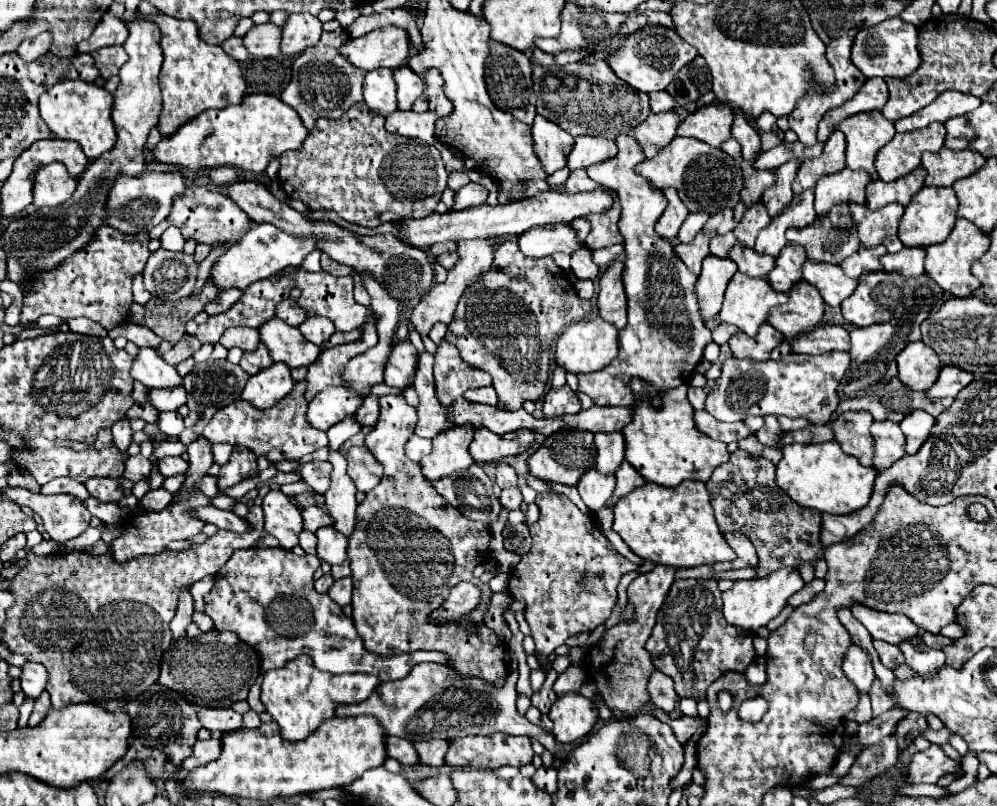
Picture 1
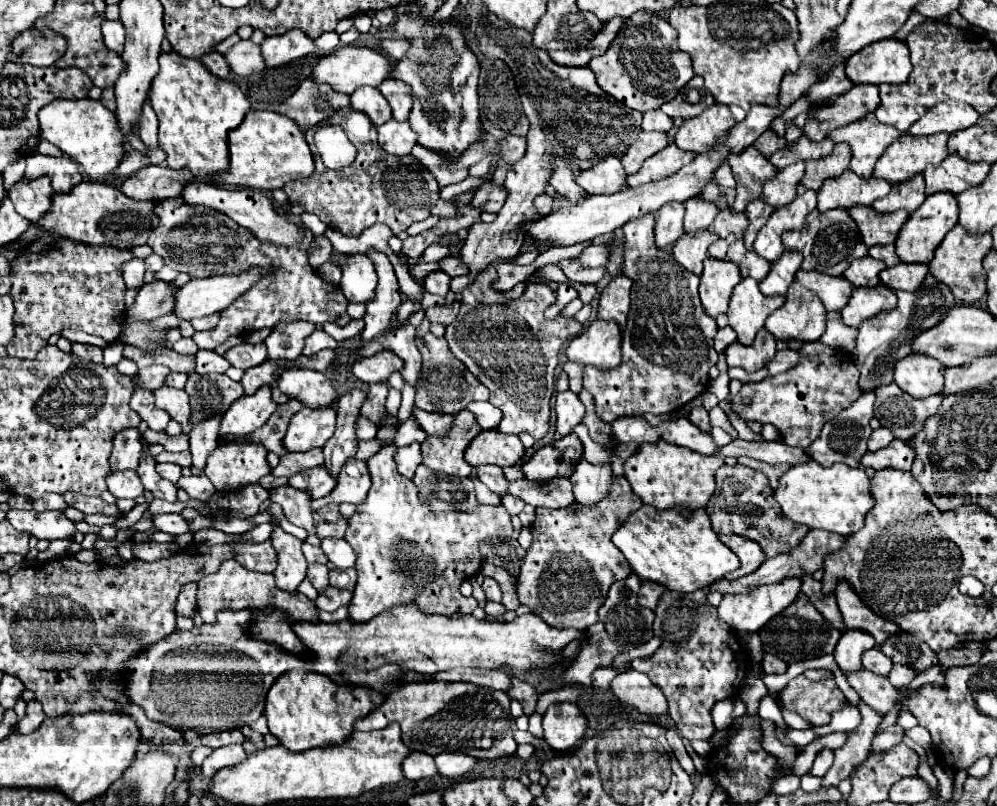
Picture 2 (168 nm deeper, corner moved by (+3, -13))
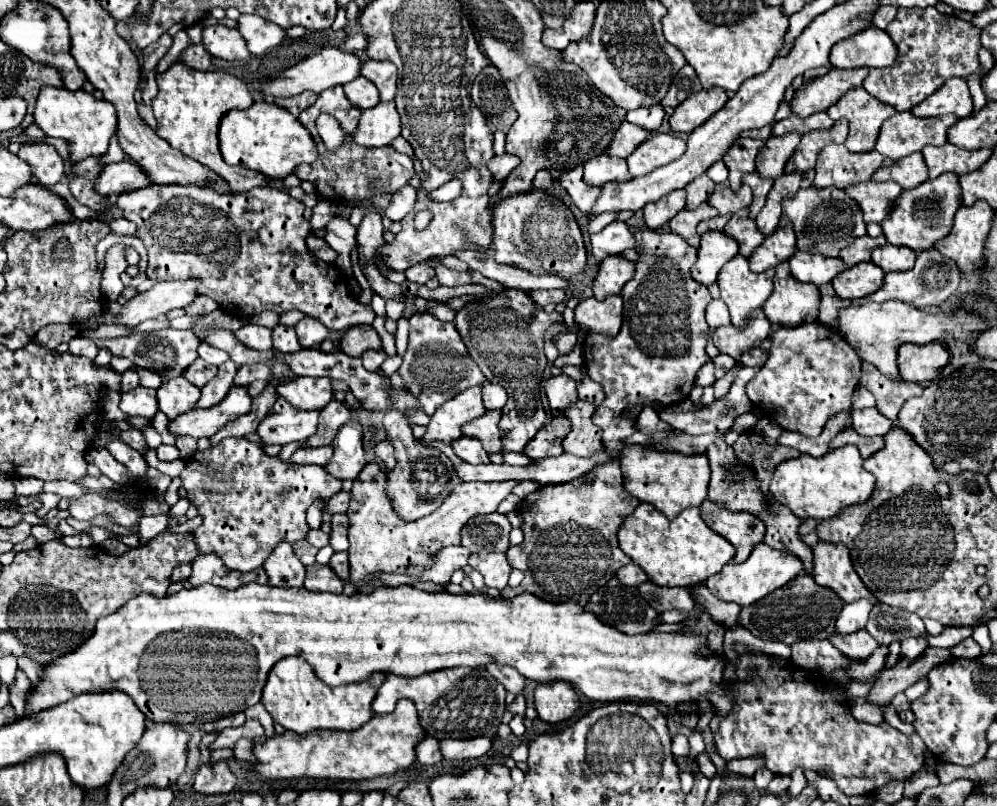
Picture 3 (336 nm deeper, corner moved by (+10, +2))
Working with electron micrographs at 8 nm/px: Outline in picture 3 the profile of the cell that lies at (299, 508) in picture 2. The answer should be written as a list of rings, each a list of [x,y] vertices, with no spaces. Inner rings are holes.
[[[225,438],[219,444],[195,452],[189,460],[185,460],[185,468],[181,472],[183,488],[187,490],[187,498],[197,506],[203,516],[203,524],[193,532],[197,540],[199,554],[217,554],[225,568],[237,572],[249,572],[259,568],[265,558],[273,552],[279,542],[295,544],[303,540],[309,532],[309,524],[305,522],[307,508],[257,508],[253,502],[301,502],[303,492],[311,492],[311,504],[315,500],[329,500],[333,494],[341,492],[343,482],[329,476],[321,466],[299,466],[291,460],[281,460],[279,456],[267,456],[261,444],[249,442],[245,438]]]

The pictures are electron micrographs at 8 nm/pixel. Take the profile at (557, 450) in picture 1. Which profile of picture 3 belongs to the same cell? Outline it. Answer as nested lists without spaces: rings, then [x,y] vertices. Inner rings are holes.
[[[565,416],[553,418],[545,428],[539,430],[539,434],[527,444],[525,454],[531,460],[541,460],[547,456],[561,456],[563,454],[563,438],[569,434],[569,420]]]

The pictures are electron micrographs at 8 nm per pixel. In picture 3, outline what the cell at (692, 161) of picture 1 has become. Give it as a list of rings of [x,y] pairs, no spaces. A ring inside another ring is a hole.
[[[655,132],[651,134],[649,140],[639,144],[633,154],[629,154],[627,166],[633,176],[645,176],[657,166],[673,162],[683,152],[685,152],[685,140],[671,134]]]

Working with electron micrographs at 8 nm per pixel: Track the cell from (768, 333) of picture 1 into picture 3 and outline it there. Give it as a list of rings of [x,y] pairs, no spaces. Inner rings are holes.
[[[755,308],[747,316],[747,324],[737,328],[737,326],[721,326],[711,334],[711,342],[719,348],[719,352],[729,354],[731,358],[739,358],[745,354],[749,348],[761,346],[761,342],[769,336],[771,332],[771,322],[765,318],[761,308]]]

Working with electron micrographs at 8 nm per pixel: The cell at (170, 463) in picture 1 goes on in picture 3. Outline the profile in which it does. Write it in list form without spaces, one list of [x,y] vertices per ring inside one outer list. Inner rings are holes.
[[[161,444],[157,448],[157,458],[159,460],[179,460],[181,456],[179,456],[177,446],[173,446],[173,444]]]

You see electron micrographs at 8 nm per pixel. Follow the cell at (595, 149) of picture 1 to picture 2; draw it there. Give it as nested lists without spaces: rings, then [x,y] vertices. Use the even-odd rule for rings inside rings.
[[[618,157],[602,159],[598,165],[590,169],[582,169],[576,175],[576,183],[590,193],[590,195],[602,195],[602,193],[618,193],[626,187],[626,171]]]

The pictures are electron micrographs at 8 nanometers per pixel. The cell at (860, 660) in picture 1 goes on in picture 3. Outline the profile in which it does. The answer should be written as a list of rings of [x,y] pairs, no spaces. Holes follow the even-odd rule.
[[[857,600],[857,602],[845,604],[839,618],[837,618],[837,632],[851,634],[851,632],[865,628],[871,608],[873,608],[871,600]]]

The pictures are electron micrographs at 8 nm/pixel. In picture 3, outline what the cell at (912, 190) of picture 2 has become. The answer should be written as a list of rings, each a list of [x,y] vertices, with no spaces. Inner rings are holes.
[[[921,152],[905,156],[901,160],[897,160],[893,166],[881,166],[875,174],[873,174],[875,182],[885,182],[885,180],[895,180],[897,184],[901,184],[903,190],[907,188],[915,188],[919,184],[923,184],[927,180],[927,168],[925,168],[925,160],[921,156]]]

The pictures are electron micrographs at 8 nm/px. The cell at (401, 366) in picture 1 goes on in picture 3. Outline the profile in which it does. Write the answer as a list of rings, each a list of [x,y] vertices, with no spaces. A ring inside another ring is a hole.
[[[359,324],[359,326],[351,326],[343,334],[343,338],[339,342],[339,348],[341,348],[341,352],[345,352],[349,356],[361,356],[369,348],[379,350],[381,348],[381,340],[379,340],[377,332],[373,330],[373,326]]]

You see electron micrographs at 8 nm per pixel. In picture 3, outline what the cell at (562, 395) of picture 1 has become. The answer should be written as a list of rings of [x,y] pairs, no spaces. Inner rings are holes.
[[[559,374],[559,376],[551,376],[545,382],[545,394],[549,400],[549,408],[553,416],[563,414],[563,410],[573,404],[577,400],[577,388],[575,388],[575,380]]]

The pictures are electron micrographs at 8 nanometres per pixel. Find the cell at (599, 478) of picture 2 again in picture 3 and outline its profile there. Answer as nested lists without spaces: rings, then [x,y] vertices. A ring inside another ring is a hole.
[[[577,400],[569,408],[565,408],[563,414],[571,422],[571,432],[563,440],[563,448],[567,454],[591,456],[603,448],[601,446],[601,428],[597,428],[591,422],[591,416],[595,410],[597,410],[595,404],[589,404],[583,400]]]

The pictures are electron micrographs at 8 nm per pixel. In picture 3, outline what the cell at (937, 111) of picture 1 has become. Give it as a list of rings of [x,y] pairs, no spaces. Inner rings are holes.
[[[961,78],[947,80],[937,92],[933,92],[929,98],[917,104],[911,112],[919,118],[941,116],[941,114],[957,114],[961,118],[971,116],[973,100],[971,100],[967,82]]]

